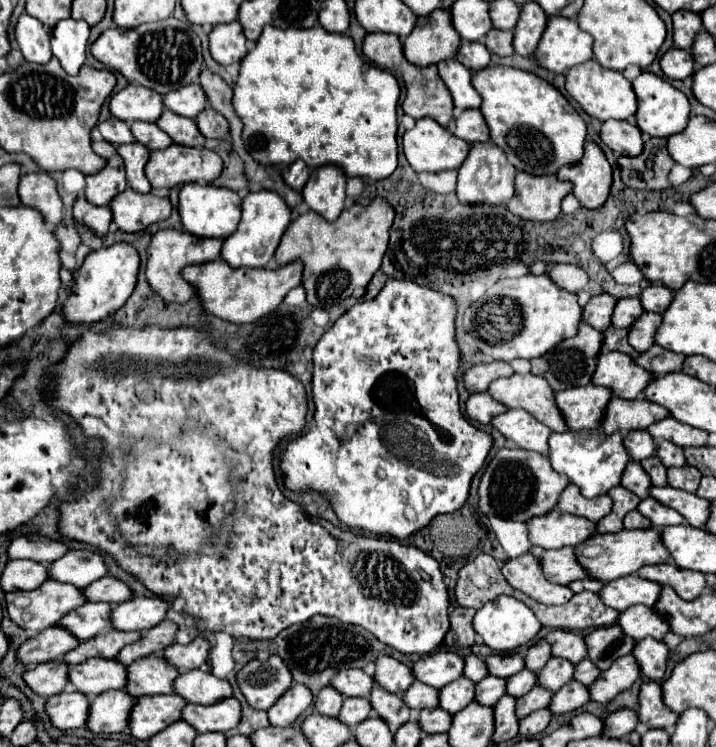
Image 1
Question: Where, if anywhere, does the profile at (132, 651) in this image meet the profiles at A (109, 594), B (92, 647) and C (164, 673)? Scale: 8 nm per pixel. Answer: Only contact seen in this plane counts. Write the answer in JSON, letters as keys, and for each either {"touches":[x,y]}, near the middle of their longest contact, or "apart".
{"A":"apart","B":{"touches":[127,644]},"C":{"touches":[142,657]}}

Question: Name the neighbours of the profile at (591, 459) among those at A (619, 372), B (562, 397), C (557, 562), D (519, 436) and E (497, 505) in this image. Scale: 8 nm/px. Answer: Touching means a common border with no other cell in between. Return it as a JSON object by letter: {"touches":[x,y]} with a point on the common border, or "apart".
{"A":"apart","B":{"touches":[584,429]},"C":"apart","D":{"touches":[547,444]},"E":{"touches":[555,470]}}

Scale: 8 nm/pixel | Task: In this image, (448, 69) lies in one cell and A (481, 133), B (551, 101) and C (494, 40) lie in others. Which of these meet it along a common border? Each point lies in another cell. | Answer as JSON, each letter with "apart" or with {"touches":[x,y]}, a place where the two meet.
{"A":{"touches":[469,108]},"B":{"touches":[476,90]},"C":"apart"}

